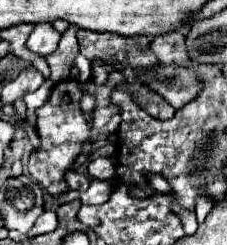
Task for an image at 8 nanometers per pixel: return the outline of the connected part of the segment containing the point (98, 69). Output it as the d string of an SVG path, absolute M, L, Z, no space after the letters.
M93 62L93 82L103 84L107 80L107 74L111 72L109 66L105 66L103 62Z

